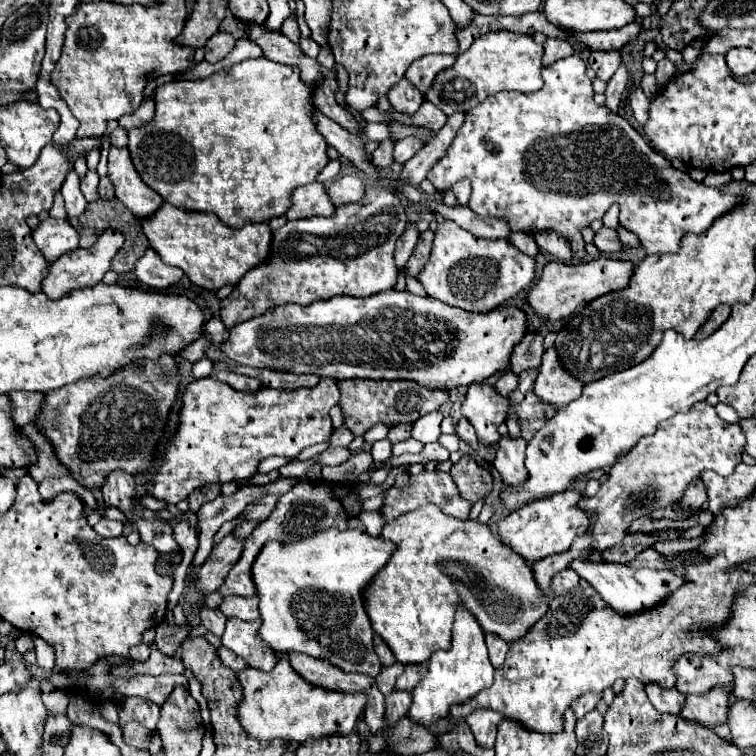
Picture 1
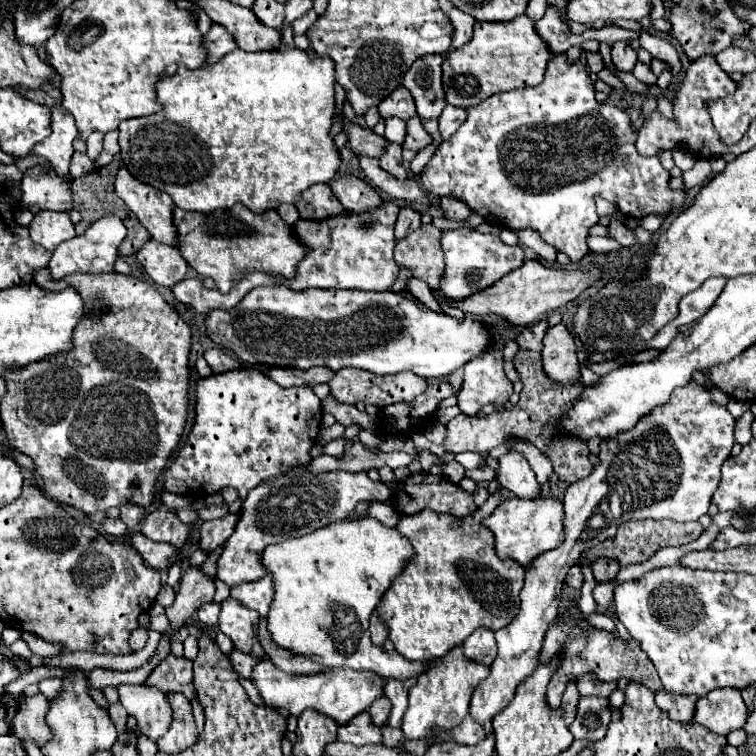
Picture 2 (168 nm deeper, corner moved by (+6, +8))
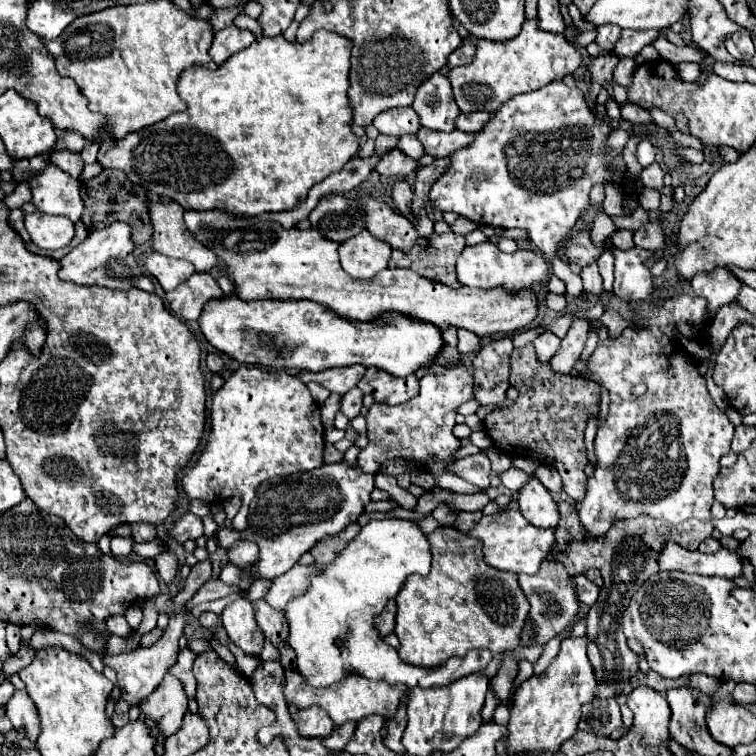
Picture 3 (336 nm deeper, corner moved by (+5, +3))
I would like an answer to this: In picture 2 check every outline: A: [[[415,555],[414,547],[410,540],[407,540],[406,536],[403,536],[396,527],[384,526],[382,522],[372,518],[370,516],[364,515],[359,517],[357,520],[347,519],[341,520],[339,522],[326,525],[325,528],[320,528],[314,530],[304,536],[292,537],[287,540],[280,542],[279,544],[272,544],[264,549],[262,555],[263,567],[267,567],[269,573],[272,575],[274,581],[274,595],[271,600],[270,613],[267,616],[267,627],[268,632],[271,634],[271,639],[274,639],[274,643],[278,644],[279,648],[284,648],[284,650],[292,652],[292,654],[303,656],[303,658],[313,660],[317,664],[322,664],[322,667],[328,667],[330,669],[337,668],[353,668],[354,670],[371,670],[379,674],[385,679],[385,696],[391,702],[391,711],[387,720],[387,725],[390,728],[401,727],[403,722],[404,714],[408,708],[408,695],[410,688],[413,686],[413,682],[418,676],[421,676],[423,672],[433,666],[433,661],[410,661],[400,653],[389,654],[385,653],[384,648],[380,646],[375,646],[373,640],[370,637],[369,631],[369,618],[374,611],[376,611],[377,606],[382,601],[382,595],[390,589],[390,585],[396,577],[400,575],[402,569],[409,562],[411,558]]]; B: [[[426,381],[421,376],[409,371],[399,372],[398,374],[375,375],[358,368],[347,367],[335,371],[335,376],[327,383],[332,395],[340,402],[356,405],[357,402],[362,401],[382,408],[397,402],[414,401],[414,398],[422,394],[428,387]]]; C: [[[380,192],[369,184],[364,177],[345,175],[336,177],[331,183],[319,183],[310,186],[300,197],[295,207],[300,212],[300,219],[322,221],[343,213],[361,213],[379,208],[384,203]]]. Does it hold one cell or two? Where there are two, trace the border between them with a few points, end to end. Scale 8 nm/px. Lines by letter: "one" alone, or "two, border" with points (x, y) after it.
A: two, border (385, 679), (394, 677), (397, 679), (411, 678), (413, 680)
B: one
C: two, border (331, 183), (330, 187), (333, 194), (349, 212)

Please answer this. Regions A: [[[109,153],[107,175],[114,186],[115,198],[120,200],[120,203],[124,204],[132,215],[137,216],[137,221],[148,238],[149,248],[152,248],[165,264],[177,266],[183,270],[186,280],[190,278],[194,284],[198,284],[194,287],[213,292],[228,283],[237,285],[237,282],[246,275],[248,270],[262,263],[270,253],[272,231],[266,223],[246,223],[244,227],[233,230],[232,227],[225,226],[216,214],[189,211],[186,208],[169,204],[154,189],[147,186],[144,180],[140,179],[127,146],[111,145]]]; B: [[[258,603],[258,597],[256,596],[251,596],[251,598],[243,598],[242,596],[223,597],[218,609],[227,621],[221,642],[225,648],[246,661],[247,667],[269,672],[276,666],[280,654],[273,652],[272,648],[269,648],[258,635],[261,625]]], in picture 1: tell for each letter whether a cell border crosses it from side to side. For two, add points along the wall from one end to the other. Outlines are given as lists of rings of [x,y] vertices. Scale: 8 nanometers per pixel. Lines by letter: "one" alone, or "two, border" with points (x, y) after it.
A: two, border (164, 201), (153, 213), (137, 217)
B: two, border (227, 619), (229, 617), (244, 620), (260, 619)

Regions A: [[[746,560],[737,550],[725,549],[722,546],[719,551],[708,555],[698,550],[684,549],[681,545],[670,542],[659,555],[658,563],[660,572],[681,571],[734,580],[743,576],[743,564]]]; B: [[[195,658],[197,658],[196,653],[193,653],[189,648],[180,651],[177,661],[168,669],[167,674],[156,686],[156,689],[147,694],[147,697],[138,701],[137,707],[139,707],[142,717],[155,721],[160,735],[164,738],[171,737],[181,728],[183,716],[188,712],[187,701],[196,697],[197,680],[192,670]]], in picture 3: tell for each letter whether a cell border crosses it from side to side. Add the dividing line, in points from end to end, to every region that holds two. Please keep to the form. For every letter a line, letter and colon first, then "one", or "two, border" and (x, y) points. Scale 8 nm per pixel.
A: one
B: two, border (168, 672), (180, 682), (188, 699)

